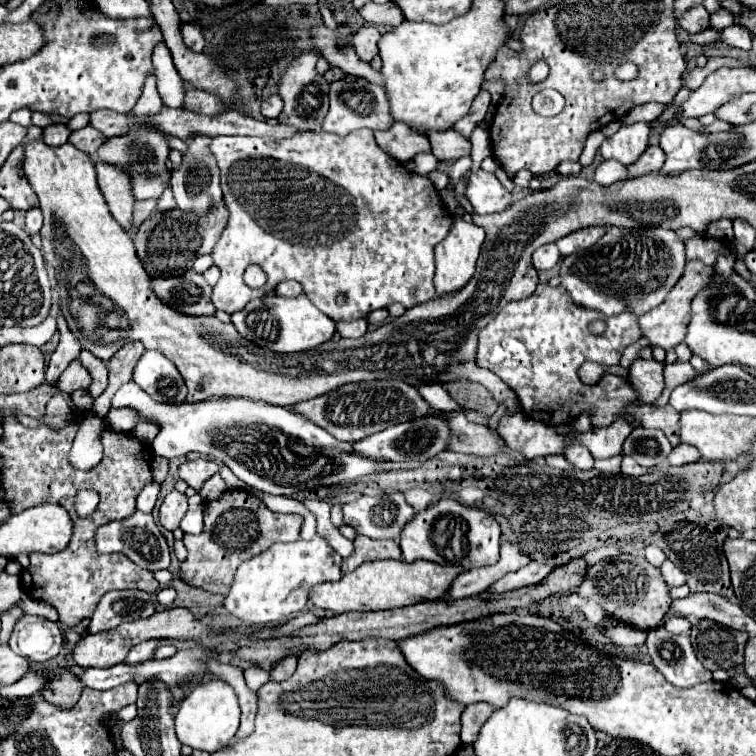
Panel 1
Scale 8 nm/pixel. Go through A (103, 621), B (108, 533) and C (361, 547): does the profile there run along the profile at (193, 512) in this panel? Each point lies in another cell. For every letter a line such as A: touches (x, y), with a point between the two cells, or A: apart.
A: apart
B: apart
C: apart

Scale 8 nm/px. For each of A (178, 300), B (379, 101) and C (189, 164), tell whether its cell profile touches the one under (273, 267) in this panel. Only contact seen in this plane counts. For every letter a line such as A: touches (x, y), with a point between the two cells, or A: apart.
A: touches (211, 300)
B: touches (347, 134)
C: touches (218, 168)

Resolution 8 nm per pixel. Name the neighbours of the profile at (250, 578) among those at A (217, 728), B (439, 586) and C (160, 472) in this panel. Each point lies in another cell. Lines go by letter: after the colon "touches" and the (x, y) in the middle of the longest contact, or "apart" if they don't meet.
A: apart
B: touches (318, 583)
C: apart

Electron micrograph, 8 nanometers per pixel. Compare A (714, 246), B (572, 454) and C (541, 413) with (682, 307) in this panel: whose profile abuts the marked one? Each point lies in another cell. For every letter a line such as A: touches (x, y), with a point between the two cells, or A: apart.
A: touches (701, 261)
B: apart
C: touches (639, 326)

